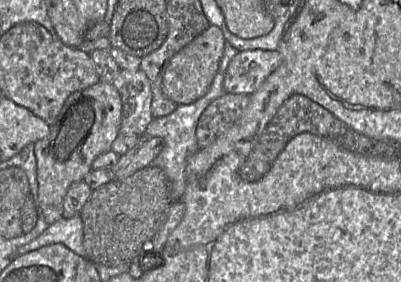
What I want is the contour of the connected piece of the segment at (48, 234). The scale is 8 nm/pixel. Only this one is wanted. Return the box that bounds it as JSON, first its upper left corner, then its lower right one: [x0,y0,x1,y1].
[17,215,85,258]

